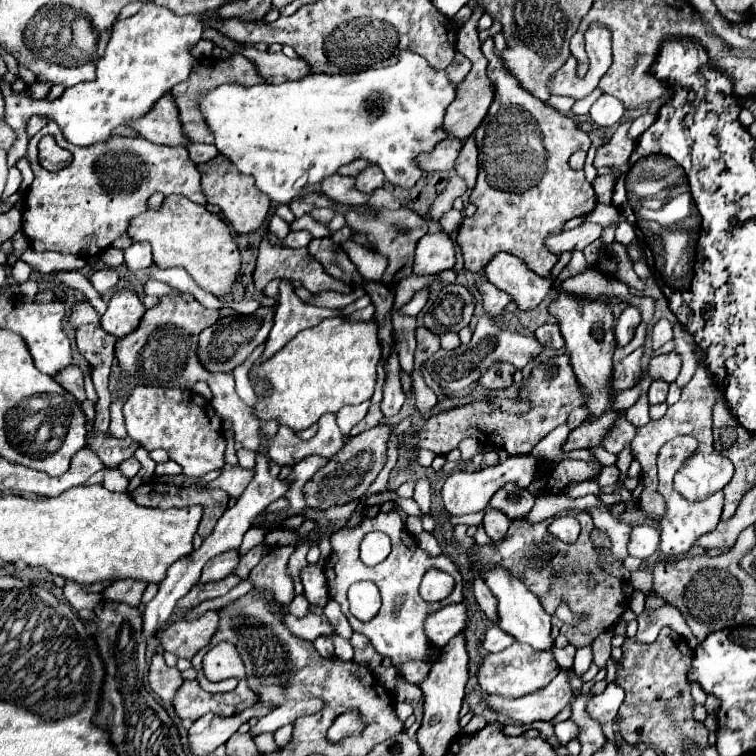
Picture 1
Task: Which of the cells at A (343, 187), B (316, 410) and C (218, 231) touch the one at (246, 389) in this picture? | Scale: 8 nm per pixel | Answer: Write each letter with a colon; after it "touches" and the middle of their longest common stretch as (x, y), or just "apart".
A: apart
B: touches (248, 374)
C: apart

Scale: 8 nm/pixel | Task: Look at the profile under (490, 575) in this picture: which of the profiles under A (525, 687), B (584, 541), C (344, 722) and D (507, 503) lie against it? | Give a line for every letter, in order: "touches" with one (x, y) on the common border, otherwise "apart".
A: touches (532, 647)
B: touches (528, 589)
C: apart
D: apart

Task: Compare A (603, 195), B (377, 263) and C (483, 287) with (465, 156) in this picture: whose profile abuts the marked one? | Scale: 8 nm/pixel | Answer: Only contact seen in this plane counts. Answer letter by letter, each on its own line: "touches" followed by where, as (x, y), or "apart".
A: apart
B: apart
C: apart

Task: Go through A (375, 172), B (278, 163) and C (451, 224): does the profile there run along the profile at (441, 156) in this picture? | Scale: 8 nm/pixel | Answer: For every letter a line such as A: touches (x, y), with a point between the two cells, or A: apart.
A: apart
B: touches (427, 153)
C: apart

